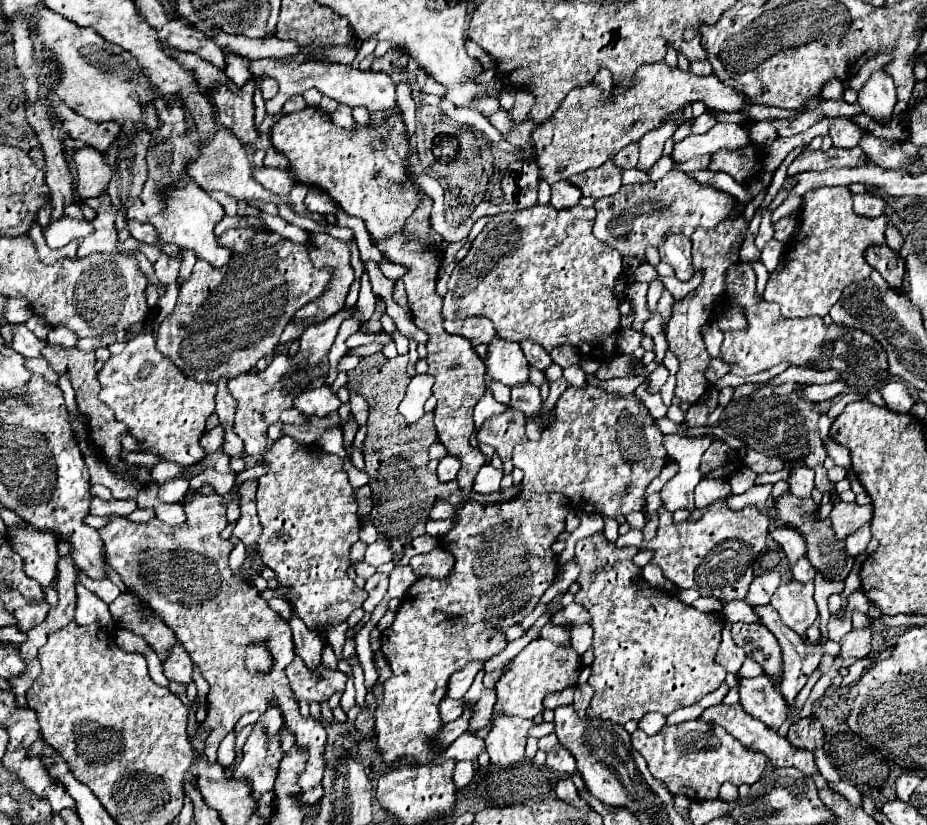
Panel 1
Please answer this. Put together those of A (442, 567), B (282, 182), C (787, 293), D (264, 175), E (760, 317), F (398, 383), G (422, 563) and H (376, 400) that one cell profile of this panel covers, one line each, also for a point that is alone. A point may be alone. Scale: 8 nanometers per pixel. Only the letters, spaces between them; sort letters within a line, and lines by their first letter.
A G
B D
C
E
F H

